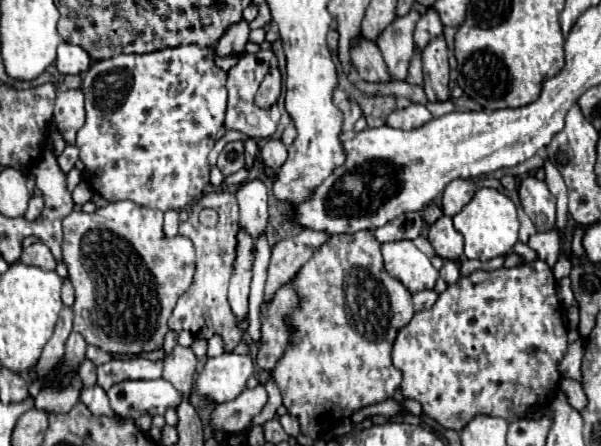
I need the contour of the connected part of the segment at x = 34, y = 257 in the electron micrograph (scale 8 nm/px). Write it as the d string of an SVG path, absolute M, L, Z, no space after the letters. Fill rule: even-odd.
M35 242L29 248L23 248L21 262L27 264L27 266L43 268L43 270L55 270L55 264L57 264L53 254L51 254L51 250L41 242Z

